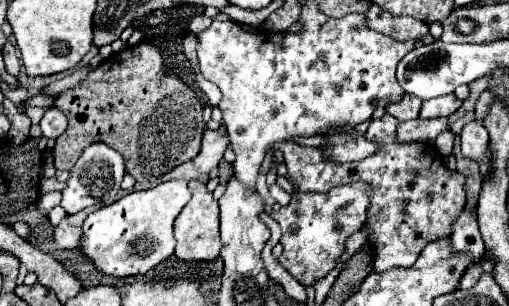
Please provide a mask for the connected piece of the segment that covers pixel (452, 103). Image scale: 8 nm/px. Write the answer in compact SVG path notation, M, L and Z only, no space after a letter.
M445 94L441 98L431 98L429 102L423 102L421 106L421 118L441 118L451 116L461 106L461 100L455 98L455 94Z

